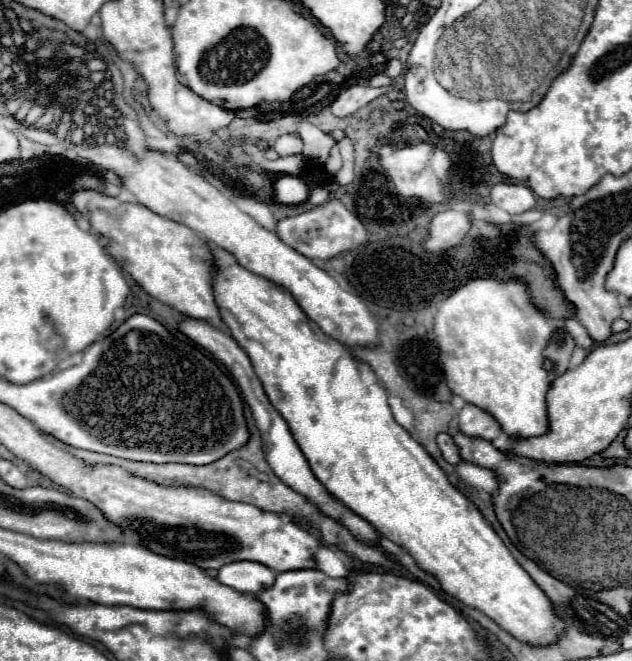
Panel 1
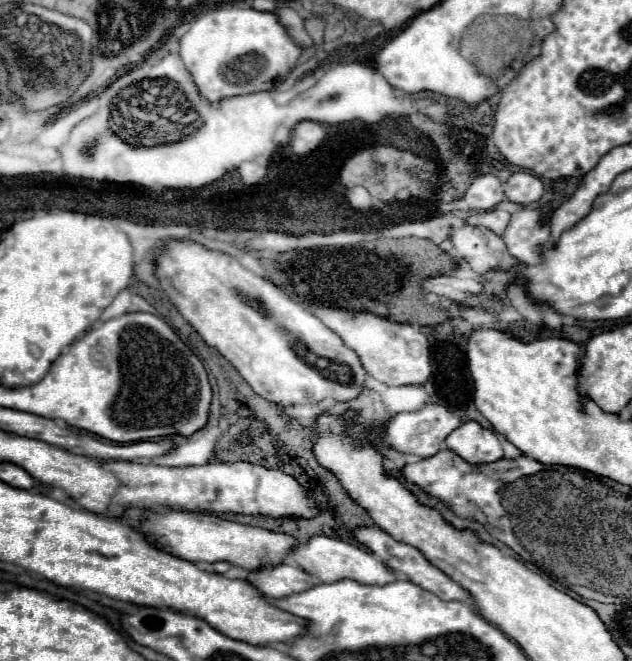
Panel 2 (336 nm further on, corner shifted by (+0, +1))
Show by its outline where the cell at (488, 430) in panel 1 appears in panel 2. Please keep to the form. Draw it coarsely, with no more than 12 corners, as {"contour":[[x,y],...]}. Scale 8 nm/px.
{"contour":[[465,421],[445,445],[471,465],[503,459],[497,435]]}

